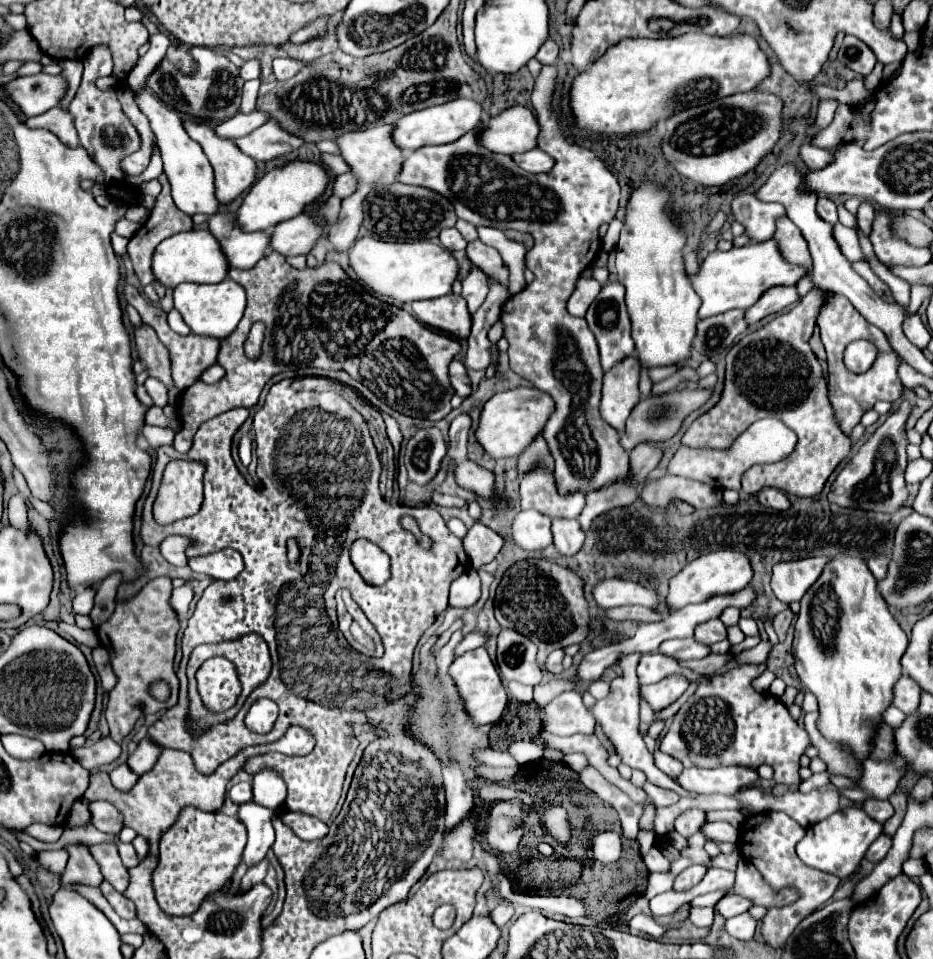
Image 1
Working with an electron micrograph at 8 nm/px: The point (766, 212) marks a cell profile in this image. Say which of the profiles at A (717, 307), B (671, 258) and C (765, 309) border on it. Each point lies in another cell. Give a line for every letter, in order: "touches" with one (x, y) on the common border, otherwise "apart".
A: touches (760, 242)
B: apart
C: apart

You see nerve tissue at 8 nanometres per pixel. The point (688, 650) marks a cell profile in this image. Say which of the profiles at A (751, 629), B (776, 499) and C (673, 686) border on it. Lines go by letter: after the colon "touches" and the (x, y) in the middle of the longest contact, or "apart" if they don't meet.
A: apart
B: apart
C: apart

